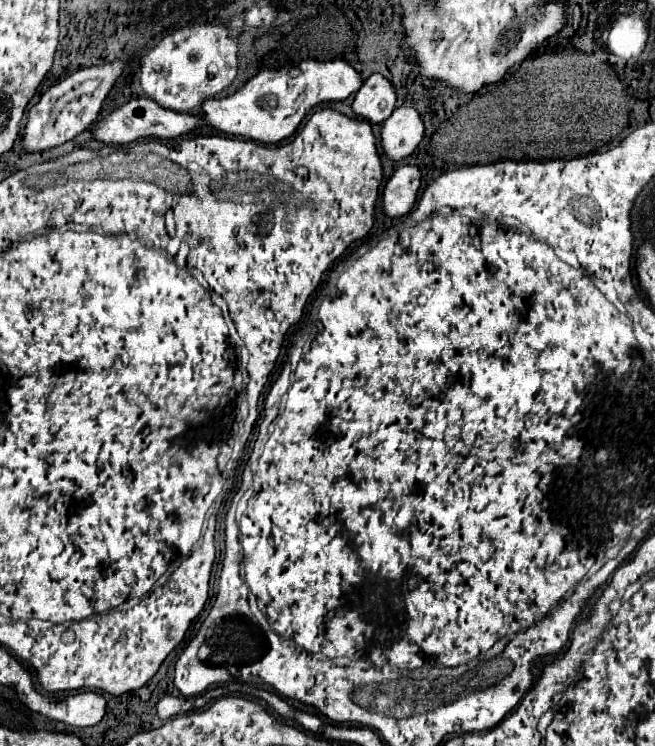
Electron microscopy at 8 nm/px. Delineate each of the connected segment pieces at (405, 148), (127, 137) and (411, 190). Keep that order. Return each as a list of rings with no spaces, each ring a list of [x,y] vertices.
[[[411,106],[395,108],[393,114],[383,122],[381,144],[385,154],[393,160],[403,160],[415,152],[425,136],[425,124],[421,114]]]
[[[137,98],[127,102],[123,108],[113,110],[107,118],[101,118],[93,126],[93,134],[97,140],[107,144],[131,144],[137,140],[175,140],[181,134],[187,134],[203,124],[203,118],[199,114],[179,114],[173,110],[167,110],[159,106],[157,102],[151,102],[149,98]]]
[[[401,166],[387,180],[383,190],[383,210],[391,218],[401,218],[411,212],[421,188],[419,166]]]

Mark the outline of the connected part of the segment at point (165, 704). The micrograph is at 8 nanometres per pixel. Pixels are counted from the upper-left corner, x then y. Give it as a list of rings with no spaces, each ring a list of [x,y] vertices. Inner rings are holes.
[[[163,696],[157,704],[157,714],[159,718],[167,720],[183,712],[195,710],[195,698],[177,698],[177,696]]]

